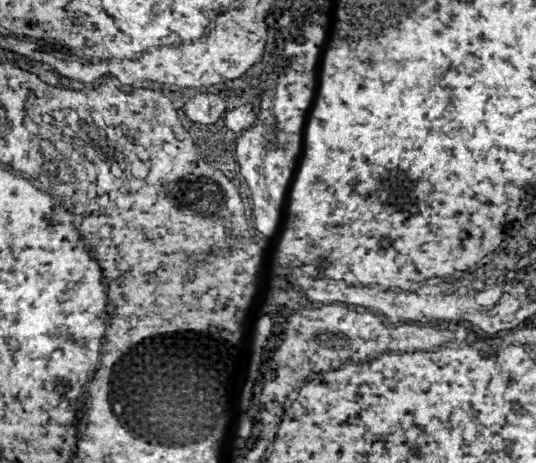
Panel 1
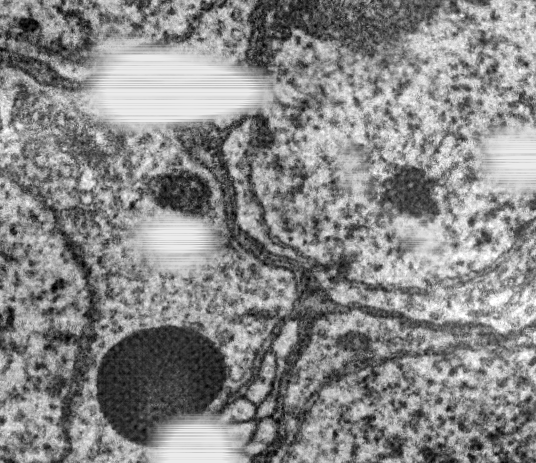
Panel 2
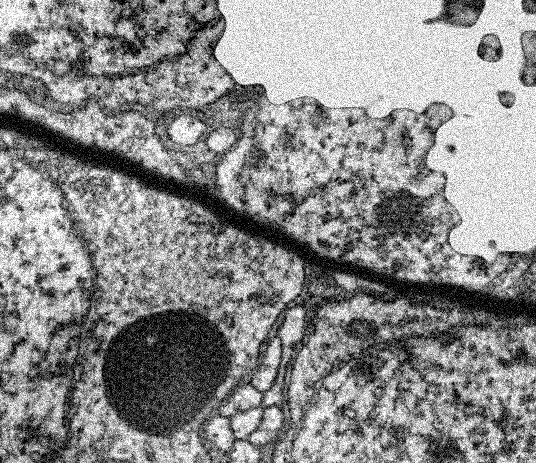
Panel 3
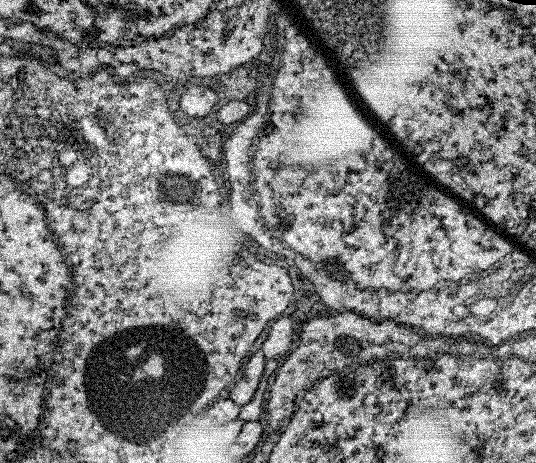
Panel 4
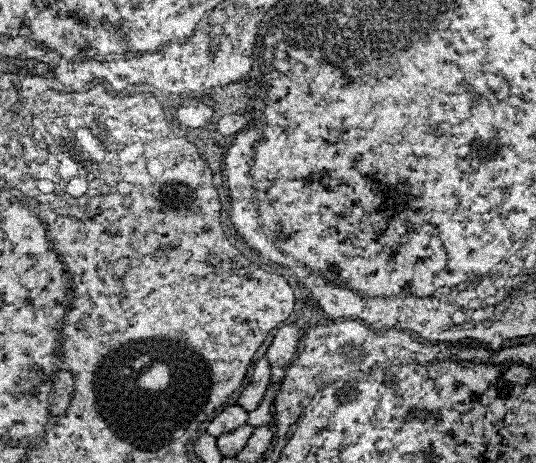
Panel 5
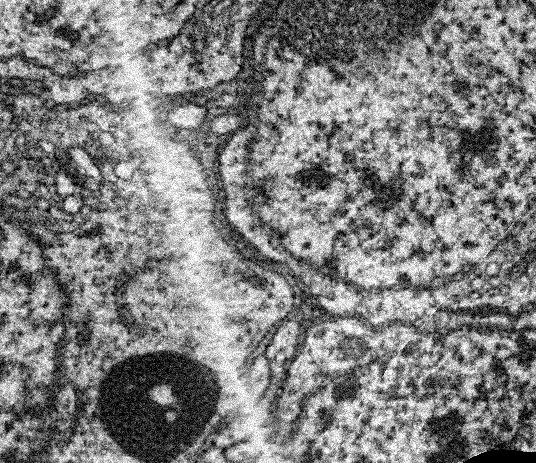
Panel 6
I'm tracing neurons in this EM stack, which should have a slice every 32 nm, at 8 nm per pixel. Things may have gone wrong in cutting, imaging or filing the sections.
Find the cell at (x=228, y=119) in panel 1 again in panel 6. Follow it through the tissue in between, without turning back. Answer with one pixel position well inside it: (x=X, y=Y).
(x=225, y=125)

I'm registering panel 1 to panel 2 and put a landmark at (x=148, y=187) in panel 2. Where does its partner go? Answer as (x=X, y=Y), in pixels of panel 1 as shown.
(x=165, y=190)

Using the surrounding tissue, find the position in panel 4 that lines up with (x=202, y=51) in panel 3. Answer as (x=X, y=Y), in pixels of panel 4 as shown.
(x=221, y=19)

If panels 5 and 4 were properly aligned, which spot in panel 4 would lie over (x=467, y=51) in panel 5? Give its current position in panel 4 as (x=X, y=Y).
(x=447, y=71)

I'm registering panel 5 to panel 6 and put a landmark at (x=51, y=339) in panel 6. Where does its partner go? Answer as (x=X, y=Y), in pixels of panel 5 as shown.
(x=50, y=322)

